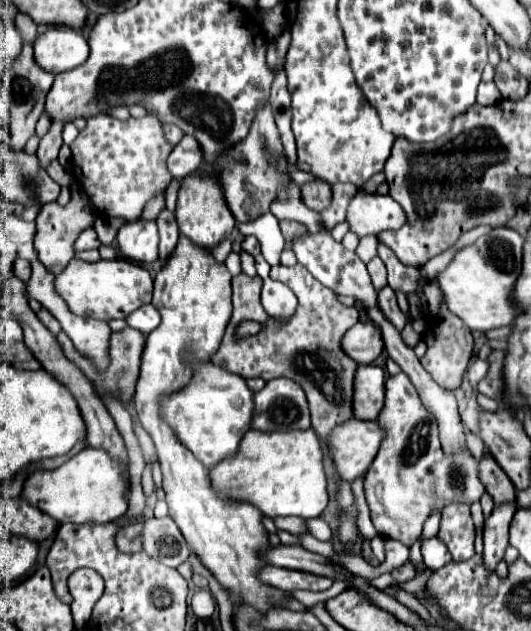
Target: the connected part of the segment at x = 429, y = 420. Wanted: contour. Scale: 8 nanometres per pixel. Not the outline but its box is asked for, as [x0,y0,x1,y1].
[365,373,485,547]

